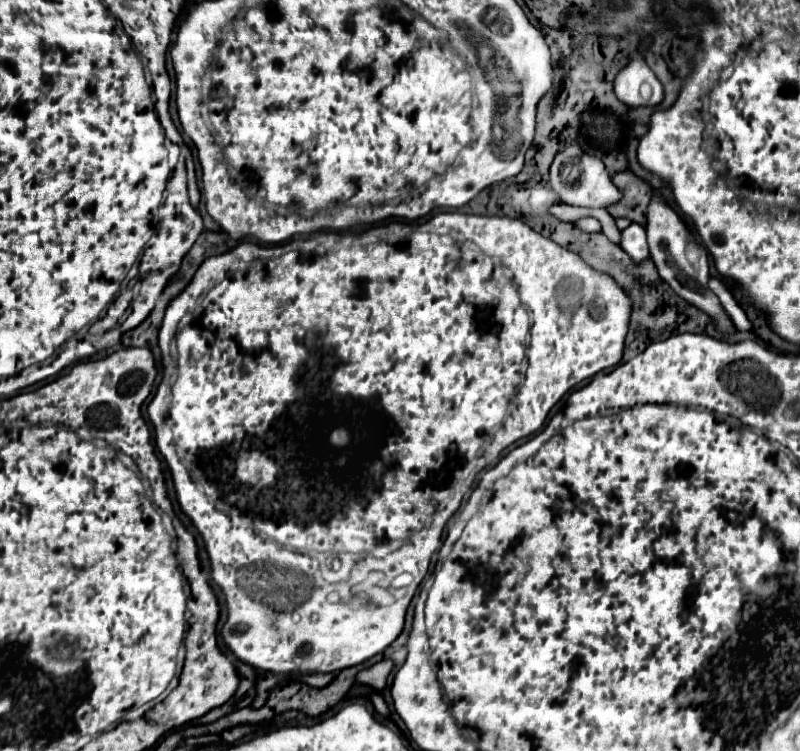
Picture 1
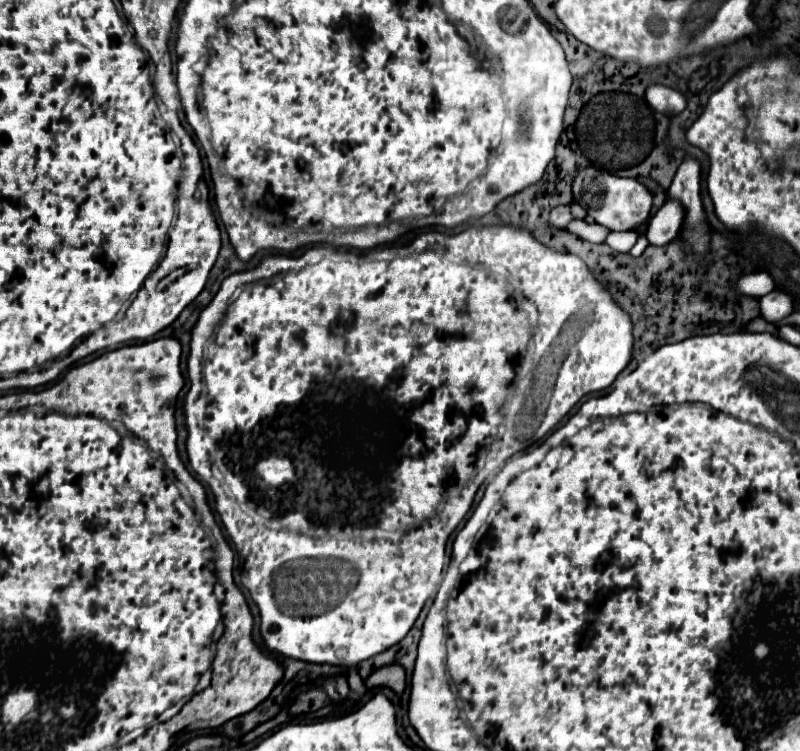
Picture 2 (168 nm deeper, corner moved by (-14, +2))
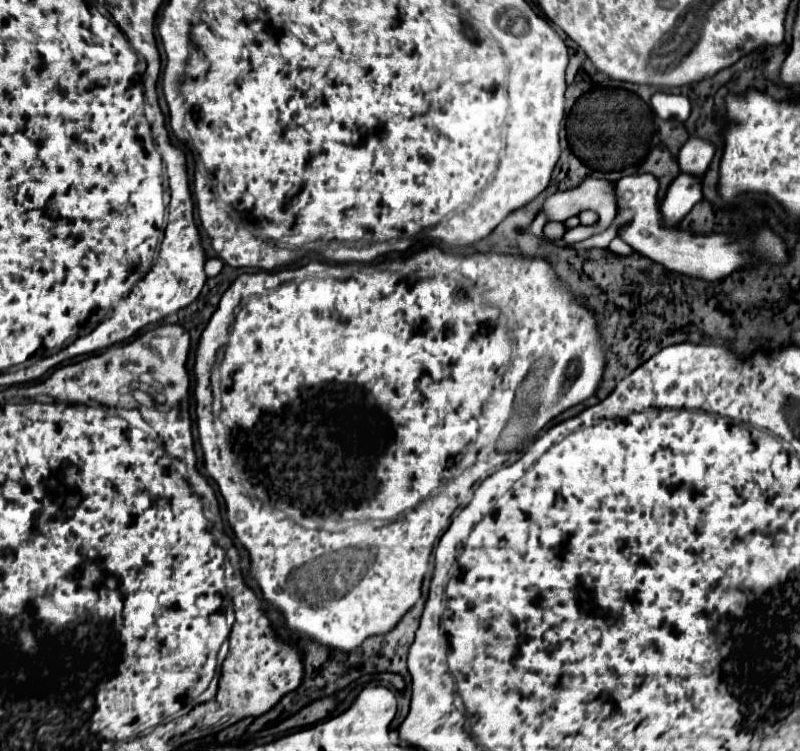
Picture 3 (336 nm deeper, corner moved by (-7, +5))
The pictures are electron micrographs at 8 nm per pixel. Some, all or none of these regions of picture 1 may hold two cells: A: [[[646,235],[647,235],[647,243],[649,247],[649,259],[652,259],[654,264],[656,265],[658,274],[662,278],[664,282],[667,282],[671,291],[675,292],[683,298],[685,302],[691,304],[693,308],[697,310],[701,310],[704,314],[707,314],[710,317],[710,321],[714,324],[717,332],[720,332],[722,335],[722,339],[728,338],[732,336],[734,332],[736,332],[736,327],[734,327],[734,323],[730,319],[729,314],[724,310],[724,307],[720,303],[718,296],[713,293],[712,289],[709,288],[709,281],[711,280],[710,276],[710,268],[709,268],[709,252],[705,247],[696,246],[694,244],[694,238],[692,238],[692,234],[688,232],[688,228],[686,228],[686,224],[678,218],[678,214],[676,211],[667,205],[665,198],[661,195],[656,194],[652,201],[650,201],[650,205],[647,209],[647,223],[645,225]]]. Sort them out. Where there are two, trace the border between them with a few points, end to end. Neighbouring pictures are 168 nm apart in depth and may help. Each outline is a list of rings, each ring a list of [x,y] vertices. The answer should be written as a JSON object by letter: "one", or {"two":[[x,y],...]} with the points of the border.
{"A":"one"}

